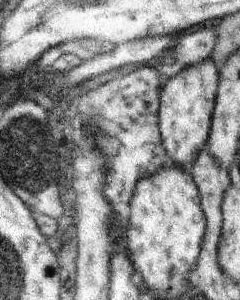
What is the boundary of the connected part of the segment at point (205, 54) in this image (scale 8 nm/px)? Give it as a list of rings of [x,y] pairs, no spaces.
[[[214,26],[180,37],[176,47],[172,49],[176,53],[176,61],[184,61],[186,67],[210,58],[216,40],[217,29]]]

